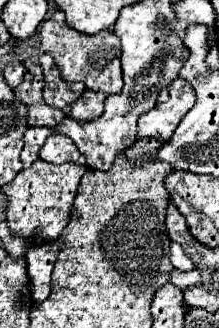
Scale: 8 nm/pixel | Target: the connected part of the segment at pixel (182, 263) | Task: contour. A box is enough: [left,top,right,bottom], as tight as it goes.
[171,243,195,271]

